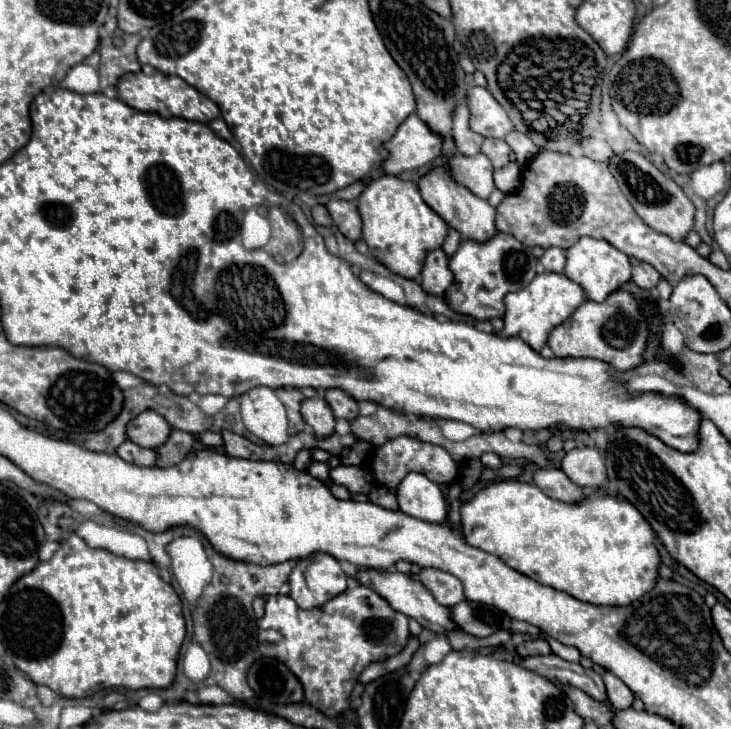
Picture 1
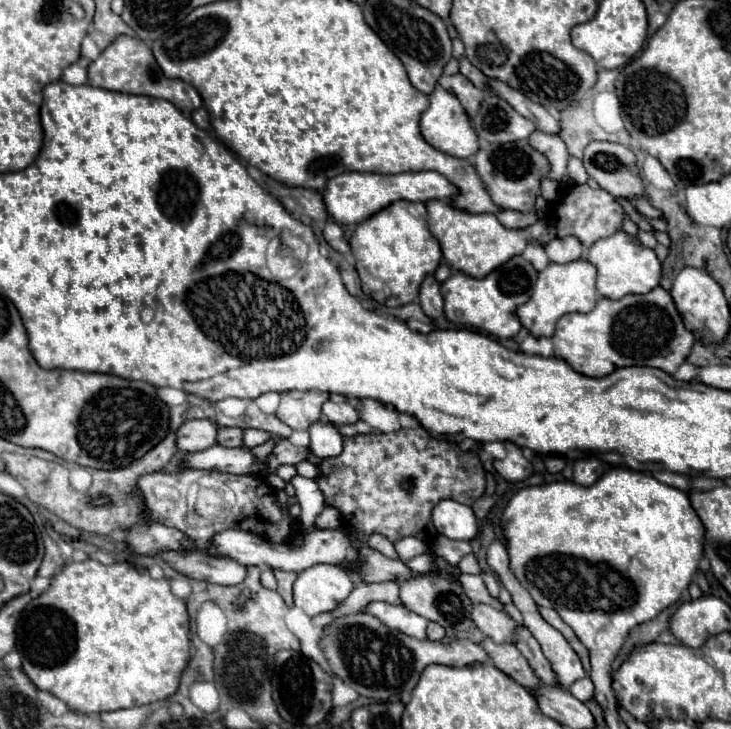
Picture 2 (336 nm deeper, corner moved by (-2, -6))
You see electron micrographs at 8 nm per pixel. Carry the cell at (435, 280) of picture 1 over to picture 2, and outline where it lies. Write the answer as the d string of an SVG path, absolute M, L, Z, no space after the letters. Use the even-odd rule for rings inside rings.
M428 275L424 281L422 281L422 287L420 287L420 305L422 305L422 311L430 317L430 319L438 319L444 311L444 301L442 301L442 295L440 295L440 283L434 279L434 275Z

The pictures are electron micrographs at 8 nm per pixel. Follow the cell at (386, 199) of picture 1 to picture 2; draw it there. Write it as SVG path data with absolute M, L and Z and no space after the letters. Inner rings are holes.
M396 201L356 225L350 237L362 289L388 307L400 307L418 299L420 283L440 265L442 251L438 239L428 229L424 203Z

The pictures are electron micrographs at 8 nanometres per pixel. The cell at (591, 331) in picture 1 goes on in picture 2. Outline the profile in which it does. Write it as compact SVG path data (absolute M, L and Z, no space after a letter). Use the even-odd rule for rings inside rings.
M656 287L646 295L626 295L618 301L600 299L590 313L564 315L556 325L552 341L554 355L588 377L604 377L628 365L656 367L672 375L686 361L694 333L684 327L670 293Z

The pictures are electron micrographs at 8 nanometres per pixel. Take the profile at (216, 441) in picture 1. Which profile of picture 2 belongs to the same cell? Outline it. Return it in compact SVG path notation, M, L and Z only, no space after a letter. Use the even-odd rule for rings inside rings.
M246 429L244 431L244 447L256 447L270 439L270 433L258 431L258 429Z

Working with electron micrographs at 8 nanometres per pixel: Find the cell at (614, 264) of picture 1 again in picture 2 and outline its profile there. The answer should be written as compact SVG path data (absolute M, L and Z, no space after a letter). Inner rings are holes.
M618 231L610 237L596 241L588 249L586 261L598 269L596 289L606 299L622 299L624 295L630 295L630 293L648 293L654 287L658 287L658 279L662 271L662 265L656 259L656 253L644 247L638 239L626 235L624 231Z

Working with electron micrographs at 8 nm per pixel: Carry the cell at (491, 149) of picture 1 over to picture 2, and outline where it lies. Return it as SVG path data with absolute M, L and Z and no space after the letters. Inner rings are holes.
M526 141L504 143L504 145L484 145L476 153L476 171L490 193L492 201L502 209L532 211L534 199L540 191L540 177L548 173L548 161L544 155L534 151Z

